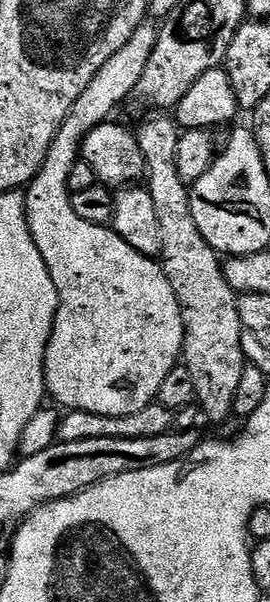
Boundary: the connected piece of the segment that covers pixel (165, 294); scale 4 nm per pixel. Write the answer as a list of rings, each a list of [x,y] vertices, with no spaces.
[[[144,23],[129,43],[117,51],[117,55],[109,55],[109,59],[105,59],[105,67],[93,75],[89,87],[85,87],[77,103],[73,103],[45,155],[42,169],[25,189],[27,222],[33,243],[37,243],[37,251],[41,251],[45,267],[49,267],[49,275],[59,296],[53,331],[45,351],[43,374],[50,400],[52,397],[67,411],[80,409],[93,415],[133,415],[133,411],[141,411],[141,407],[152,404],[158,398],[165,375],[180,364],[183,355],[183,316],[162,264],[156,258],[146,257],[141,251],[129,247],[125,239],[115,234],[114,228],[81,219],[81,215],[73,211],[72,192],[67,186],[69,171],[73,171],[76,161],[80,160],[83,141],[89,131],[102,125],[112,116],[115,105],[134,94],[141,71],[145,71],[145,63],[149,63],[149,55],[153,55],[158,38],[158,28]]]

